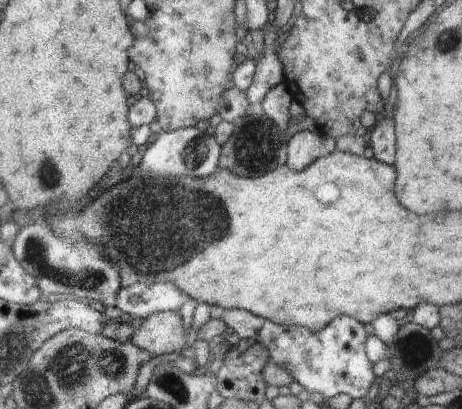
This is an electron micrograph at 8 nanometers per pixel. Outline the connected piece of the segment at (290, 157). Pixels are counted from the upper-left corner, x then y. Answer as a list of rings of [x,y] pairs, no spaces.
[[[299,131],[287,141],[287,162],[289,169],[301,170],[309,167],[325,149],[321,143],[322,136],[317,132]]]

